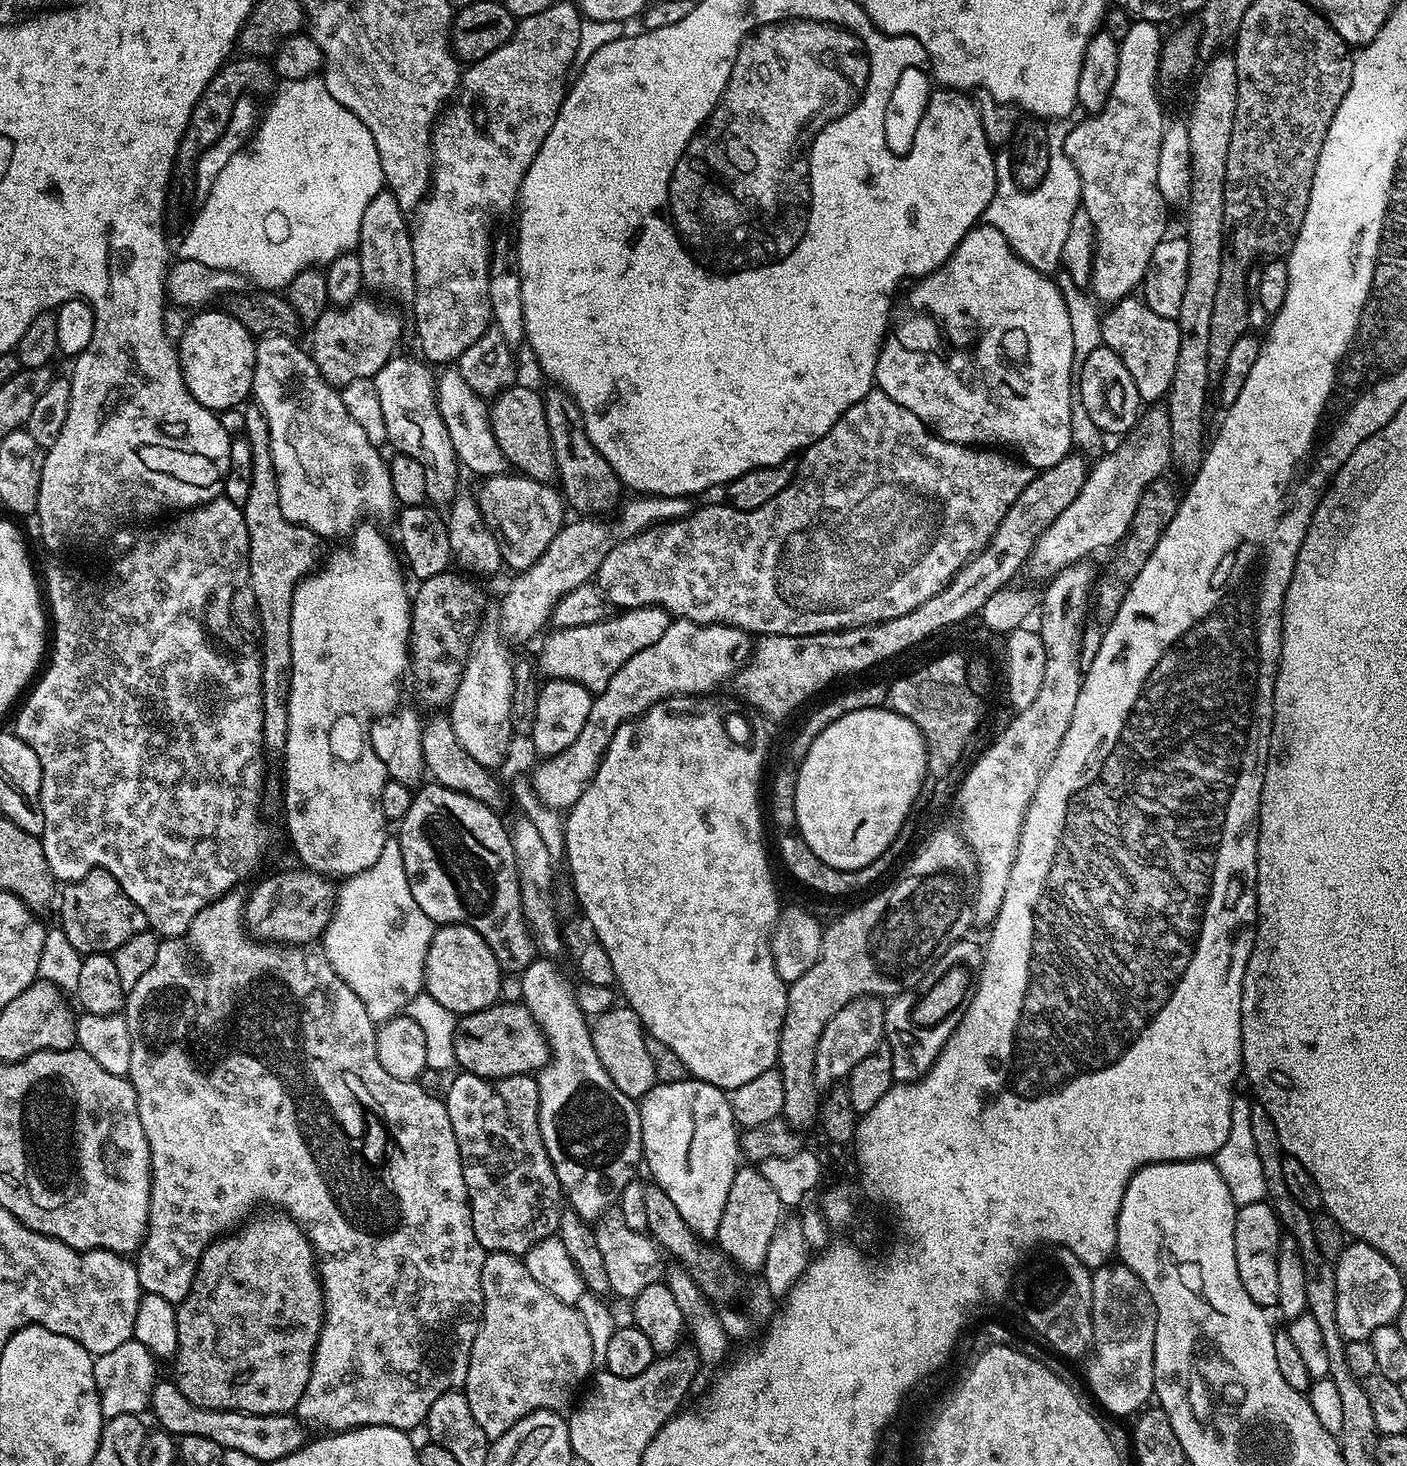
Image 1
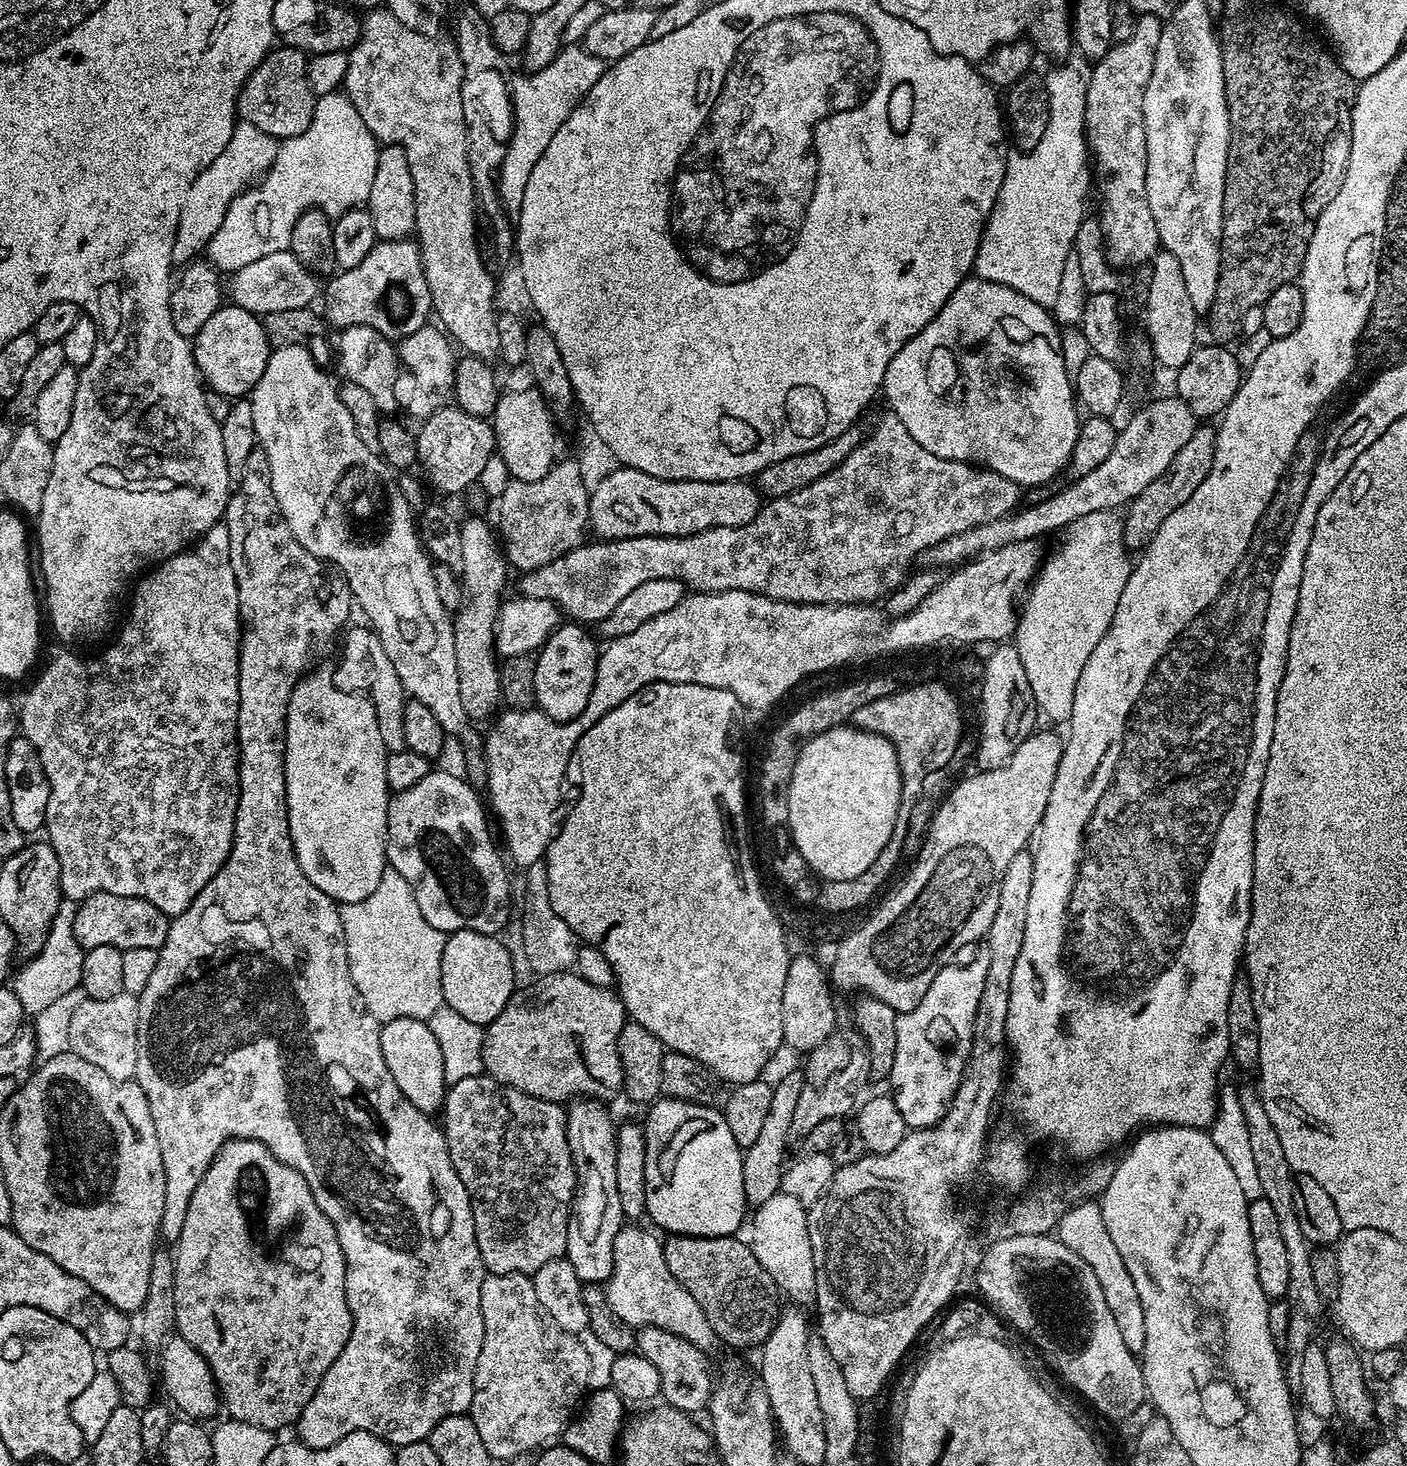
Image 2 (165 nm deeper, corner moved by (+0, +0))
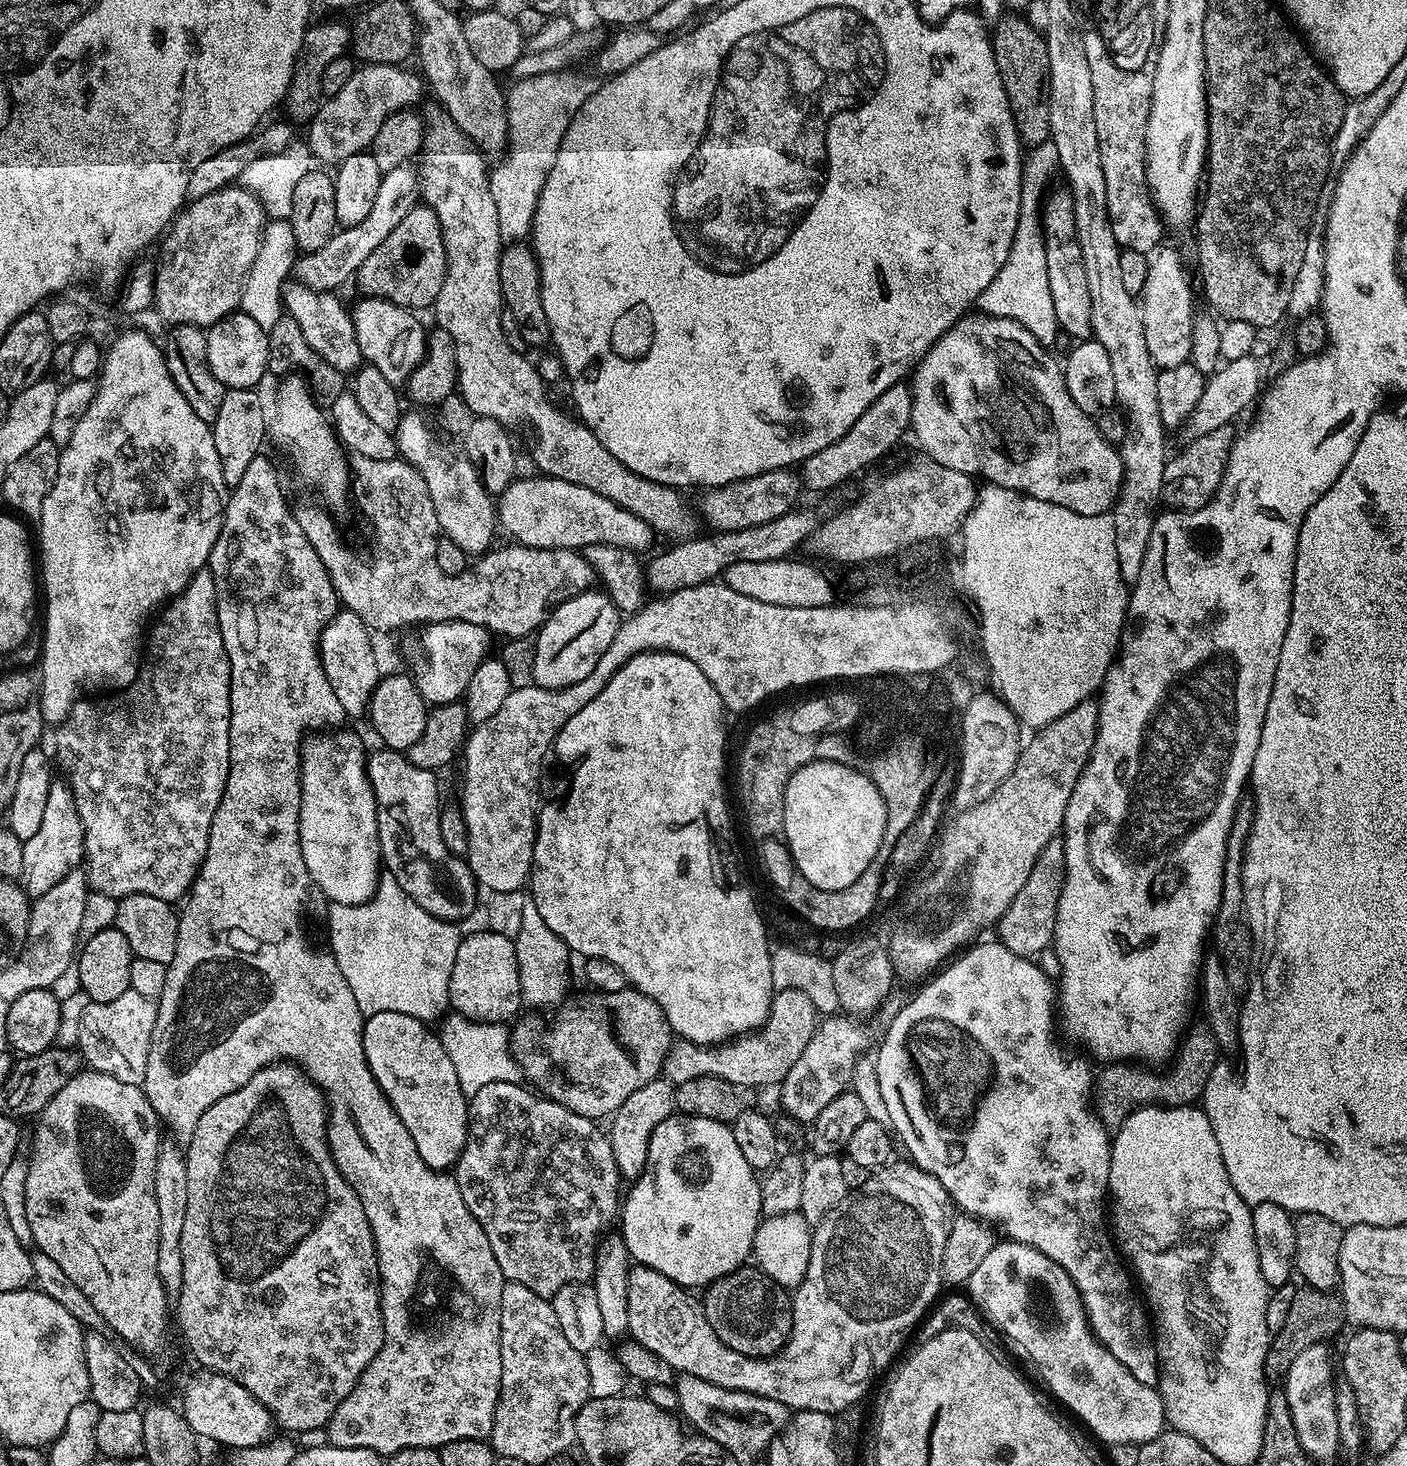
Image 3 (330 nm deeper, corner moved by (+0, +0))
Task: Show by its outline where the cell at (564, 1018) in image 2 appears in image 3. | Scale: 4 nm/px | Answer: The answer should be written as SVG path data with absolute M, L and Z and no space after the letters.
M625 986L615 990L592 990L589 996L584 996L580 1000L580 1004L571 1004L565 1002L555 1009L556 1012L552 1016L552 1021L549 1022L544 1014L528 1014L532 1016L521 1015L515 1021L514 1027L510 1032L510 1039L512 1041L512 1051L517 1060L520 1061L520 1066L525 1077L529 1076L533 1080L531 1083L543 1095L550 1100L556 1100L559 1104L566 1106L582 1114L583 1116L590 1116L593 1118L611 1117L613 1112L618 1110L618 1106L622 1106L622 1102L626 1102L626 1098L630 1098L630 1094L634 1094L634 1090L639 1090L640 1087L646 1086L646 1082L657 1079L664 1071L664 1059L668 1057L668 1052L674 1043L674 1031L671 1022L667 1018L662 1006L652 996L647 996L645 992L640 991L635 986Z

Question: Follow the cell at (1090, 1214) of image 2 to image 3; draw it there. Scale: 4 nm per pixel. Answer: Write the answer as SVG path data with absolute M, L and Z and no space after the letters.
M996 938L986 941L985 944L975 944L961 951L951 963L941 967L927 981L929 984L893 1018L884 1041L880 1046L878 1044L878 1081L887 1109L890 1110L891 1129L898 1137L899 1143L901 1140L908 1147L908 1152L912 1155L909 1156L911 1163L919 1165L924 1172L929 1172L938 1178L948 1191L948 1195L952 1197L953 1205L961 1213L987 1221L1000 1232L1004 1231L1003 1235L1009 1241L1034 1247L1062 1266L1066 1273L1070 1274L1070 1278L1076 1283L1081 1294L1093 1335L1118 1362L1138 1378L1139 1382L1155 1385L1160 1379L1160 1359L1156 1357L1154 1324L1150 1319L1149 1309L1134 1283L1133 1273L1126 1267L1114 1243L1110 1220L1106 1215L1106 1205L1110 1200L1108 1179L1112 1162L1112 1136L1109 1125L1101 1119L1099 1111L1094 1107L1094 1072L1092 1076L1092 1068L1088 1065L1089 1057L1087 1055L1084 1055L1085 1057L1067 1056L1063 1046L1058 1041L1052 1040L1052 1010L1054 1014L1058 1004L1058 992L1054 987L1053 977L1051 980L1032 961L1035 959L1018 952L1011 952Z

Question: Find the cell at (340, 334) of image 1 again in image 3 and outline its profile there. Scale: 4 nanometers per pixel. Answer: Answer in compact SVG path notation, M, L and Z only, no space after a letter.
M417 206L402 218L402 222L398 222L386 242L382 242L366 262L362 262L358 281L367 295L383 296L403 308L421 310L435 305L447 273L448 254L439 216L430 207Z

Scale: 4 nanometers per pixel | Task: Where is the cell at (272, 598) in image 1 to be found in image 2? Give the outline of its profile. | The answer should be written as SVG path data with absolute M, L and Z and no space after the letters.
M258 446L250 450L250 458L246 461L242 473L242 482L229 495L228 508L224 512L222 523L230 530L230 566L234 566L234 582L238 582L242 625L238 678L240 793L236 807L234 838L232 849L222 870L218 870L218 874L214 874L214 878L210 878L210 882L202 886L202 890L190 902L187 910L169 923L166 942L158 950L158 966L154 966L150 982L146 982L138 997L138 1066L134 1079L138 1086L142 1086L146 1102L150 1102L150 1118L154 1118L154 1130L158 1134L158 1150L162 1150L162 1170L166 1170L166 1202L162 1202L159 1239L174 1242L182 1234L182 1222L186 1218L190 1198L194 1190L198 1190L198 1182L202 1182L206 1170L214 1162L222 1146L232 1140L262 1142L276 1158L286 1162L286 1166L298 1170L298 1174L306 1178L314 1194L314 1202L318 1202L318 1210L322 1210L322 1214L330 1218L336 1231L338 1246L342 1246L344 1261L348 1264L346 1300L352 1314L352 1329L342 1354L338 1354L330 1370L326 1370L318 1390L314 1390L314 1398L306 1402L299 1420L294 1425L294 1431L300 1435L297 1436L299 1443L305 1444L307 1448L329 1448L334 1446L334 1442L346 1438L346 1434L355 1432L369 1432L390 1445L399 1446L427 1440L434 1426L442 1422L442 1418L463 1416L472 1407L474 1370L478 1366L478 1354L482 1354L484 1337L482 1282L486 1269L476 1241L472 1199L468 1197L466 1186L462 1186L462 1178L458 1178L454 1170L454 1162L450 1162L450 1150L444 1137L444 1129L437 1121L436 1124L432 1121L435 1119L429 1113L418 1110L414 1102L405 1098L402 1090L398 1090L398 1082L394 1082L394 1078L390 1075L386 1058L382 1058L381 1021L376 1020L374 1014L370 1014L370 1010L366 1010L366 1002L362 1002L362 994L358 994L358 986L354 986L354 978L350 974L350 962L346 954L346 934L342 930L338 904L318 886L314 886L302 872L298 858L295 857L290 826L287 822L284 735L288 703L292 691L300 683L300 677L309 671L308 659L312 656L312 647L330 639L336 631L339 633L349 623L347 620L352 608L354 612L352 592L348 589L344 577L335 570L329 570L325 561L307 552L298 542L298 538L294 538L290 526L286 526L286 518L282 518L282 510L274 498L270 462L266 459L266 450Z

